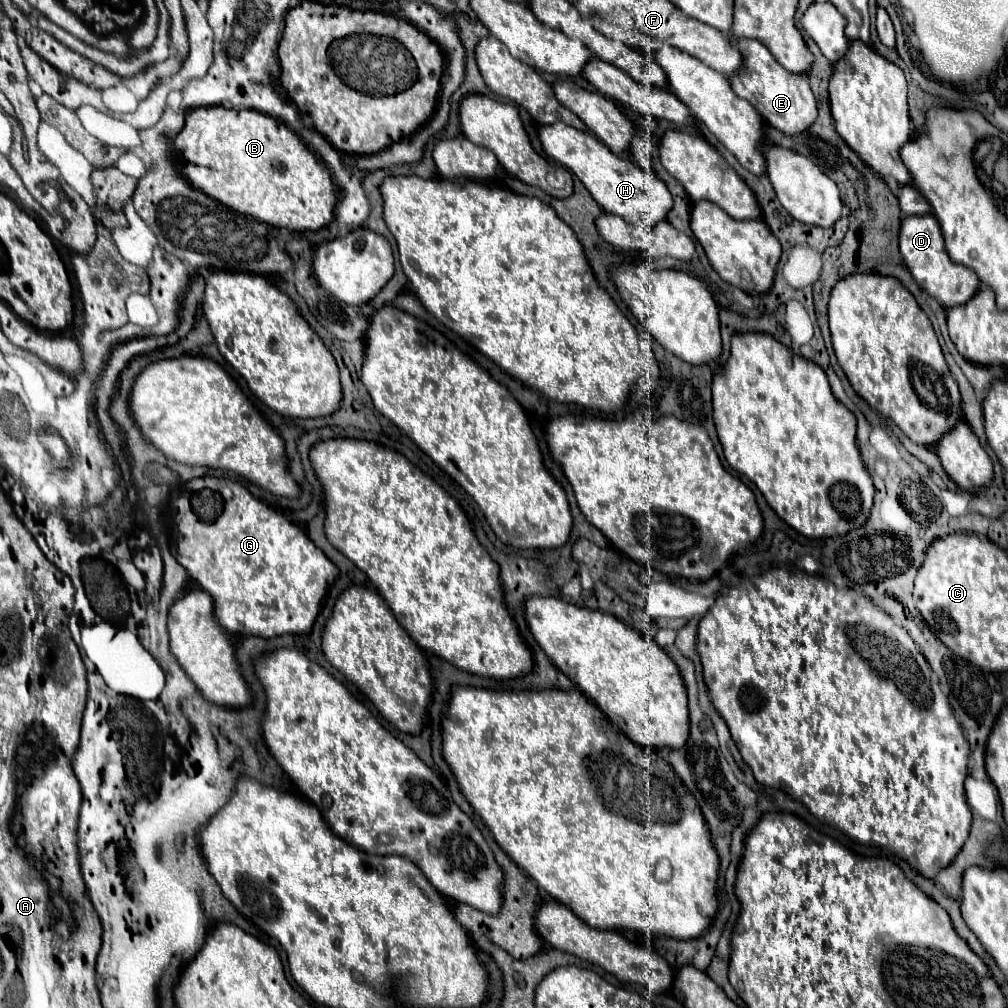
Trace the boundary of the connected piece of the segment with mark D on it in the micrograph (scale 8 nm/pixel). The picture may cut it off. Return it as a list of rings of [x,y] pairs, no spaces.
[[[924,214],[924,216],[906,216],[902,220],[902,230],[900,230],[900,252],[904,258],[906,268],[914,276],[914,280],[928,292],[932,294],[944,308],[952,308],[958,304],[968,302],[976,290],[978,290],[978,276],[964,264],[956,264],[950,260],[944,248],[944,238],[940,224],[934,214]]]

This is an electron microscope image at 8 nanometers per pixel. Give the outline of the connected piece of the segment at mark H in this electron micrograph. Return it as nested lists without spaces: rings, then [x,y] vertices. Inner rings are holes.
[[[554,122],[540,128],[540,140],[546,156],[572,170],[604,212],[616,214],[630,224],[644,222],[654,226],[656,222],[666,220],[666,214],[672,210],[672,194],[654,172],[648,172],[630,158],[612,154],[596,136],[580,132],[564,122]]]

